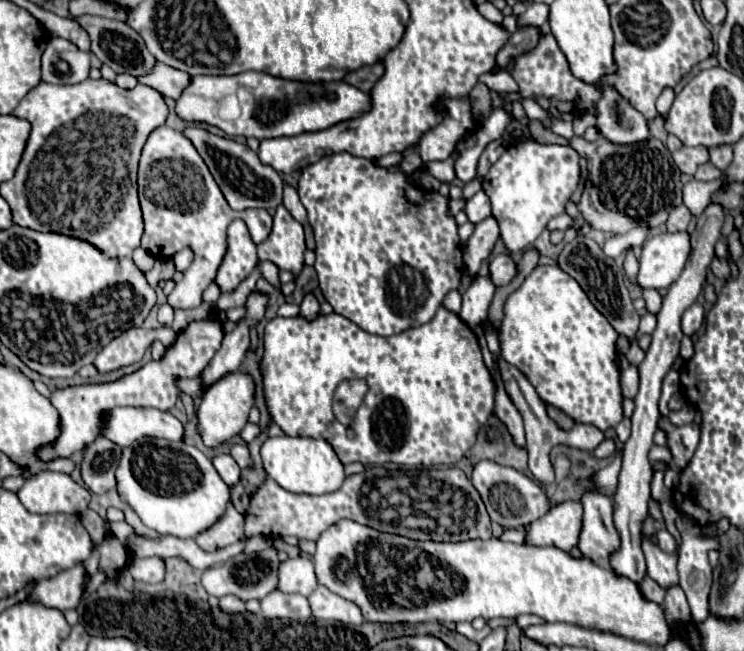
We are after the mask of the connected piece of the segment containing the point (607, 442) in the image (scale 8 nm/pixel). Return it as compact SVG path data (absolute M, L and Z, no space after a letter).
M604 438L594 450L592 450L592 456L596 458L608 458L616 452L616 446L614 446L614 440L612 438Z

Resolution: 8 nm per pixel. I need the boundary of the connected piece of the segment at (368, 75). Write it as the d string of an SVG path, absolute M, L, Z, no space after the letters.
M374 64L374 66L364 66L360 70L350 72L344 80L364 92L370 92L372 86L382 78L382 74L384 74L384 64Z

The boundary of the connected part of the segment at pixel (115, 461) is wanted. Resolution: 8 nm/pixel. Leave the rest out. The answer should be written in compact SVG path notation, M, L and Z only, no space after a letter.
M100 436L88 446L80 470L90 492L104 494L116 488L114 472L120 464L120 456L122 456L122 446L110 442L104 436Z

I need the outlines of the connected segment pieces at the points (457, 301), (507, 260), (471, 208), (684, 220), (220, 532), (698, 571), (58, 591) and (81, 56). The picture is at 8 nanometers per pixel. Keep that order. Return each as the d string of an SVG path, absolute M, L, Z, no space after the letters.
M450 290L448 294L446 294L446 298L444 298L444 302L442 302L450 312L460 312L460 306L462 306L462 298L460 298L460 294L458 294L458 290Z
M500 254L490 262L490 278L496 286L508 284L518 274L518 264L510 254Z
M484 190L476 192L468 202L466 202L466 214L468 214L468 220L478 224L480 220L488 218L492 214L492 208L490 208L490 198L486 196Z
M686 206L674 208L670 212L670 216L668 216L668 222L666 222L668 232L684 232L688 222L690 222L690 218L692 218L692 214L690 214L690 210Z
M228 506L224 518L220 518L212 528L196 536L196 544L206 552L216 552L224 546L234 544L242 536L244 536L244 516L234 506Z
M684 514L678 516L676 528L682 534L682 546L680 546L680 558L678 558L680 588L684 590L684 594L688 598L694 624L702 624L710 616L708 614L708 592L710 592L710 586L712 586L712 568L710 568L710 562L708 562L708 550L710 548L716 548L718 544L714 540L702 538L700 536L700 526L692 518L688 518Z
M78 564L76 568L60 572L60 576L54 576L52 580L38 582L26 596L26 602L36 602L46 608L66 612L78 606L82 592L84 592L84 570L82 564Z
M52 38L42 54L42 80L50 84L78 84L90 74L90 52L78 50L64 38Z

